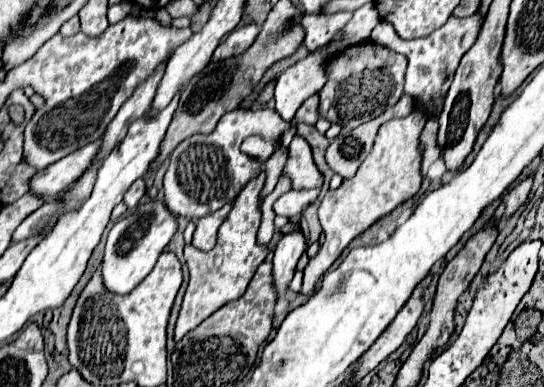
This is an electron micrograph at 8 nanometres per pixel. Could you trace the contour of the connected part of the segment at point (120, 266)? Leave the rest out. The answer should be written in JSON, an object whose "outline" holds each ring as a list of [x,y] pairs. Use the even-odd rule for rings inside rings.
{"outline":[[[149,200],[147,204],[141,204],[137,210],[125,214],[119,222],[115,222],[107,236],[101,264],[105,288],[113,294],[129,294],[133,288],[137,288],[137,284],[141,284],[141,280],[149,276],[151,268],[155,266],[159,254],[163,252],[175,230],[175,216],[159,200]]]}

